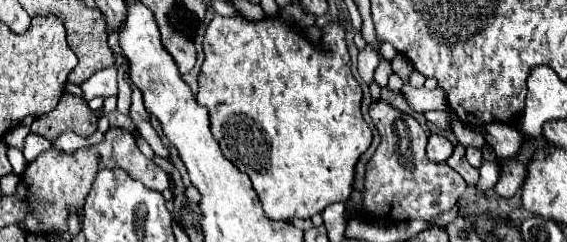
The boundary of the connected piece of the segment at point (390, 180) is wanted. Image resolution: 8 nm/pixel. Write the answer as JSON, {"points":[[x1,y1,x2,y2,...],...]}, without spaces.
{"points":[[386,101,372,103,370,117,378,127,382,143,366,167,366,193,356,211,372,213,388,223,410,219,430,221,432,217,450,211,462,197,466,183,446,163,434,163,426,157,426,135,420,123]]}

